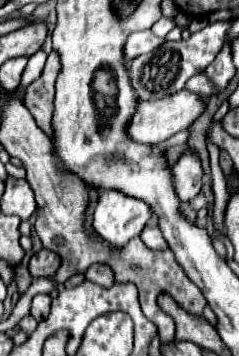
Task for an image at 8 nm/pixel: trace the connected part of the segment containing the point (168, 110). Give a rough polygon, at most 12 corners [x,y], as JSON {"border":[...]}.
{"border":[[178,91],[138,101],[128,135],[156,145],[188,129],[206,97]]}

